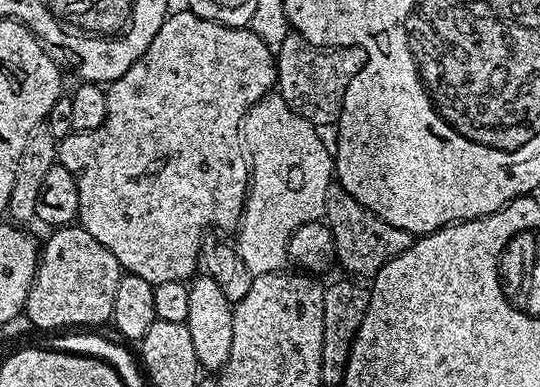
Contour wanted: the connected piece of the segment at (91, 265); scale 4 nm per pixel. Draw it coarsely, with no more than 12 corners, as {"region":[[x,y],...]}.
{"region":[[57,227],[24,316],[37,329],[110,320],[123,270],[87,230]]}

